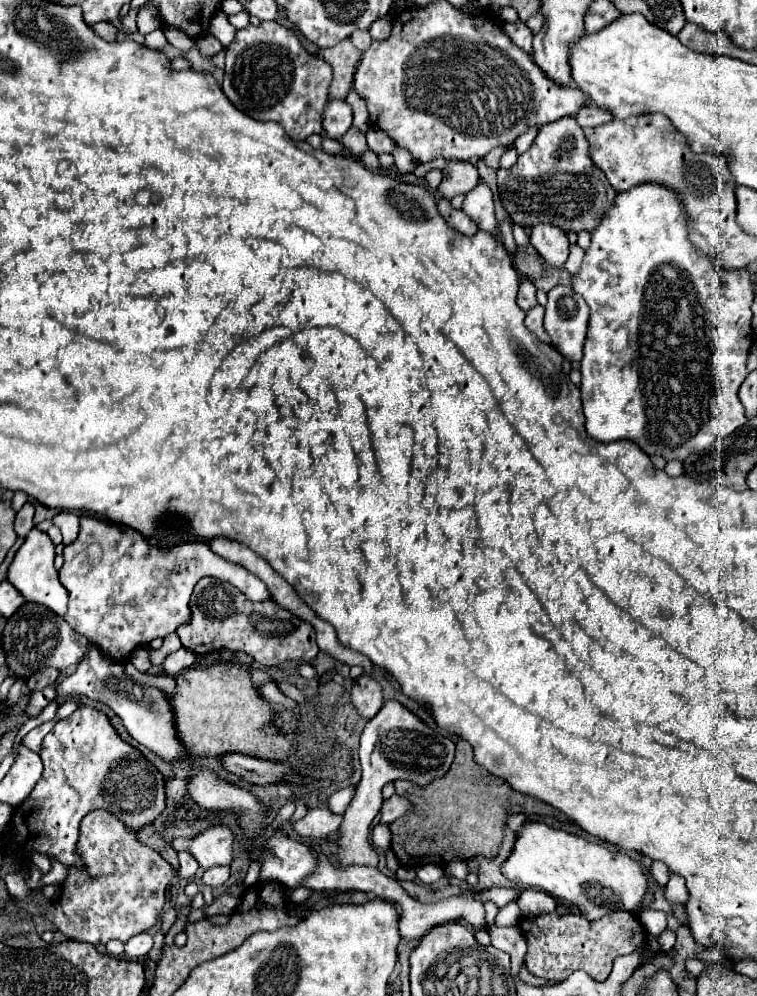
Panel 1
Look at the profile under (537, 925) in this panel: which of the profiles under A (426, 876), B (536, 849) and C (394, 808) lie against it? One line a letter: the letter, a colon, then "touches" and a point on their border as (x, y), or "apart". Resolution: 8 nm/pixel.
A: apart
B: touches (604, 915)
C: apart

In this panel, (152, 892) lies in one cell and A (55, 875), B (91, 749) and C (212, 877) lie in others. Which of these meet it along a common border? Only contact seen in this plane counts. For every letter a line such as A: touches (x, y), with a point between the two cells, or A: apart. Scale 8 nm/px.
A: touches (65, 878)
B: touches (79, 830)
C: apart

